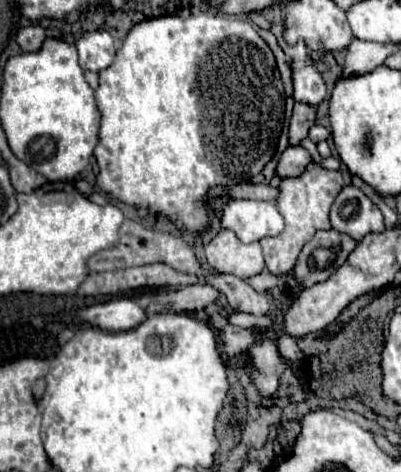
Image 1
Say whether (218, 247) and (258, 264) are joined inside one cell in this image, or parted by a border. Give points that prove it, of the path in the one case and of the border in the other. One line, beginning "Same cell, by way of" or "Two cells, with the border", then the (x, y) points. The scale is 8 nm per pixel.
Same cell, by way of (236, 258)

